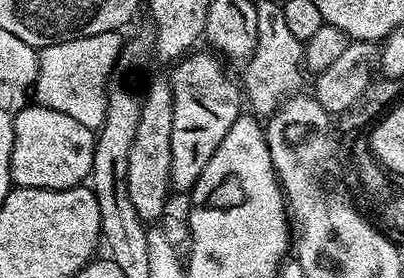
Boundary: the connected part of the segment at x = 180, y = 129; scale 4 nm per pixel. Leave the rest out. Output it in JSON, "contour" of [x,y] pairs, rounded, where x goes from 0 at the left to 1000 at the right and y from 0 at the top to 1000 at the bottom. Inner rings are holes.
{"contour":[[[475,187],[453,205],[418,270],[428,309],[433,385],[423,464],[423,637],[426,676],[438,691],[470,691],[502,608],[520,583],[522,558],[572,464],[572,446],[601,399],[601,335],[594,309],[552,255],[550,223],[520,187]]]}

